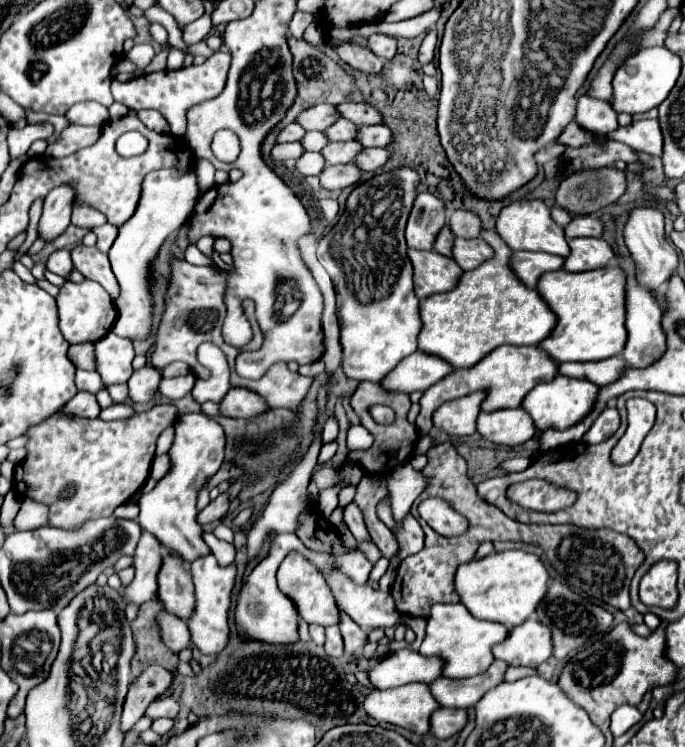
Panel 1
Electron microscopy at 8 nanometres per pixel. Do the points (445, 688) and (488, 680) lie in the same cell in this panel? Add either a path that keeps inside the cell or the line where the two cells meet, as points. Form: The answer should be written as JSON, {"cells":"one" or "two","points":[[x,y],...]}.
{"cells":"one","points":[[467,690]]}

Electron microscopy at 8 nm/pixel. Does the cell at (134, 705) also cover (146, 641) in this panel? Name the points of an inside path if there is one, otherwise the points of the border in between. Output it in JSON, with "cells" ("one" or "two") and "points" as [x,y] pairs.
{"cells":"two","points":[[132,682],[135,682],[140,677],[140,674],[148,669],[148,666],[154,664],[163,666],[172,673],[172,676],[176,677]]}

